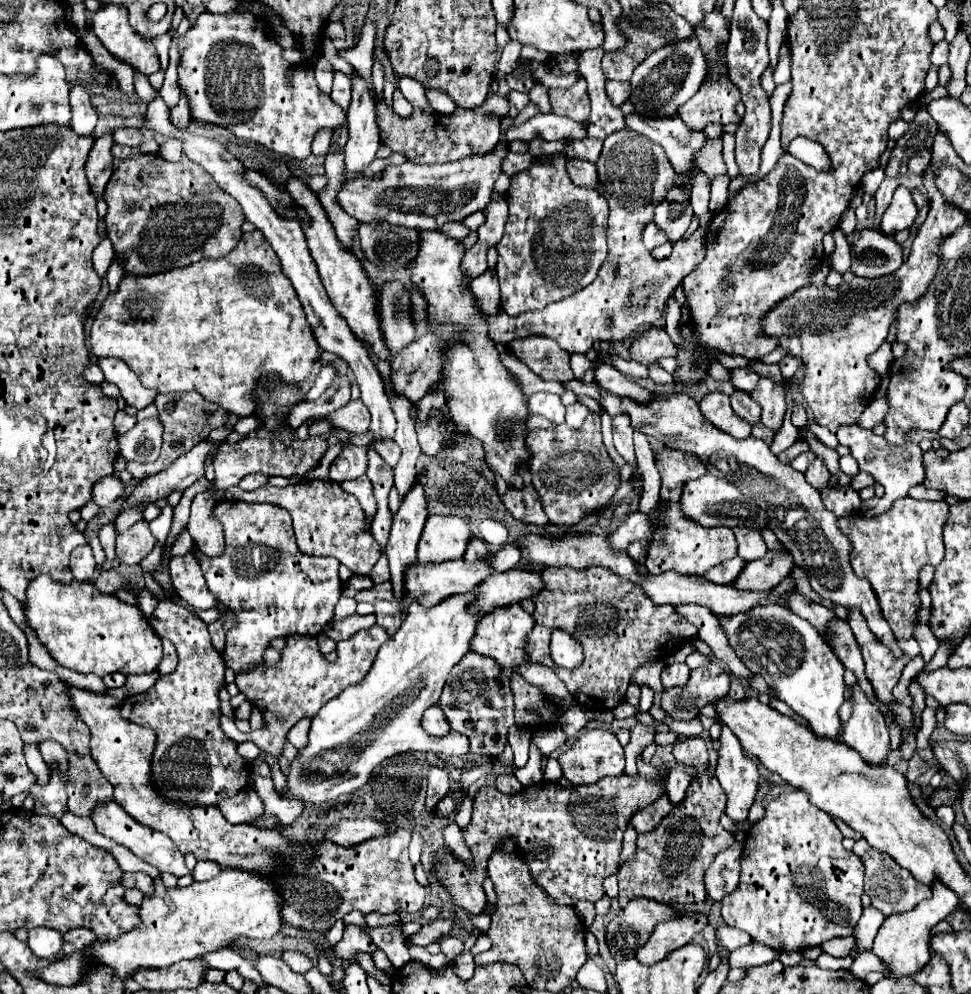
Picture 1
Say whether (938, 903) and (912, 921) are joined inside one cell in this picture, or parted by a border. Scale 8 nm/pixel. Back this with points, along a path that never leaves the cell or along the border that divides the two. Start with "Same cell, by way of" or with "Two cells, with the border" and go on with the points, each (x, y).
Same cell, by way of (926, 909)

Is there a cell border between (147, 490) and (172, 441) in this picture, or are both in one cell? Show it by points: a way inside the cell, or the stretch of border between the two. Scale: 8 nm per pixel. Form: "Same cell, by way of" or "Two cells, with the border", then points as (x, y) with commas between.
Two cells, with the border (137, 481), (162, 472), (173, 464), (179, 456), (190, 452), (190, 449), (197, 446), (199, 442), (206, 440)

